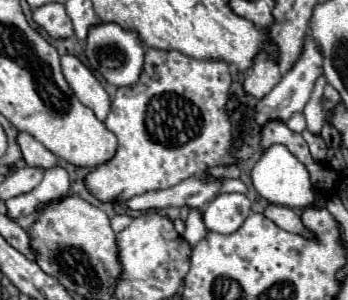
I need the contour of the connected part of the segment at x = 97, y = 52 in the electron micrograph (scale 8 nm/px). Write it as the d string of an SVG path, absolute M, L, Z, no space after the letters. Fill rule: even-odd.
M100 23L90 29L88 39L86 39L86 55L90 57L92 67L112 85L116 87L126 87L134 85L140 77L142 63L144 63L144 49L134 31L124 31L116 23ZM90 49L90 55L88 55Z

